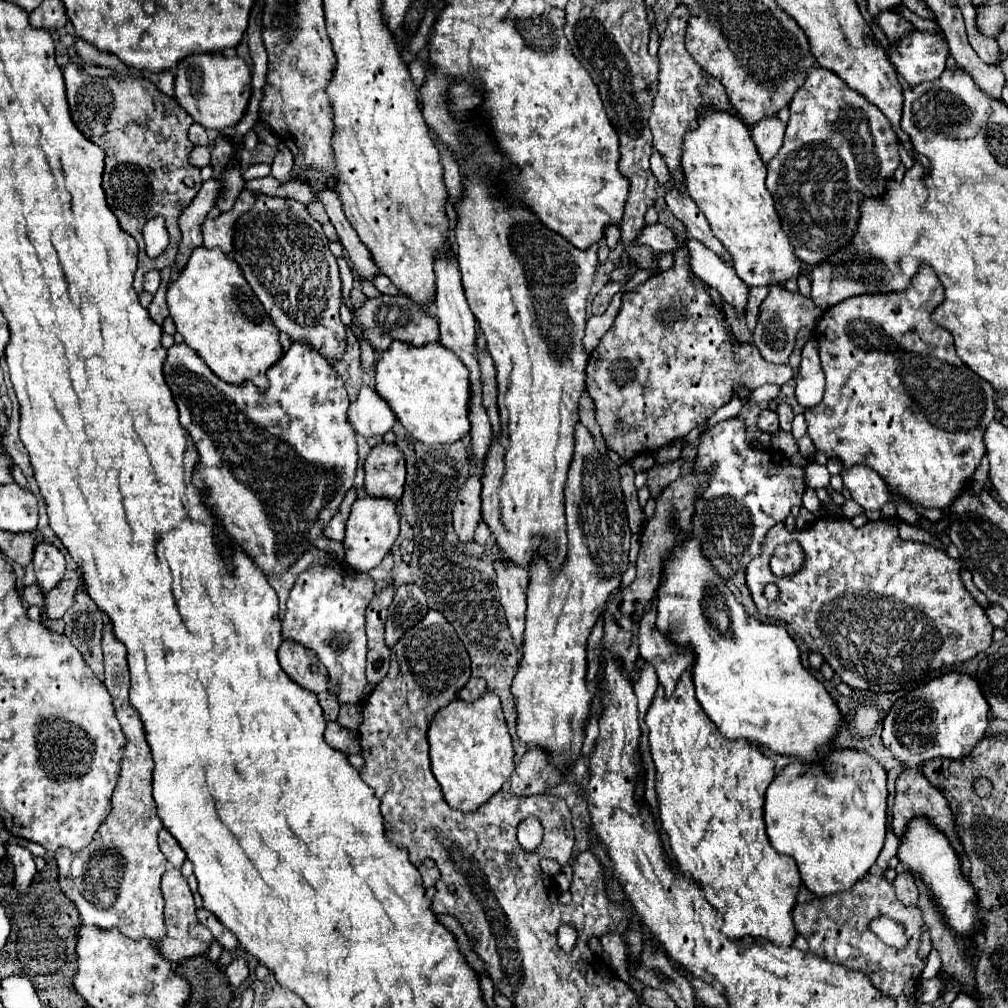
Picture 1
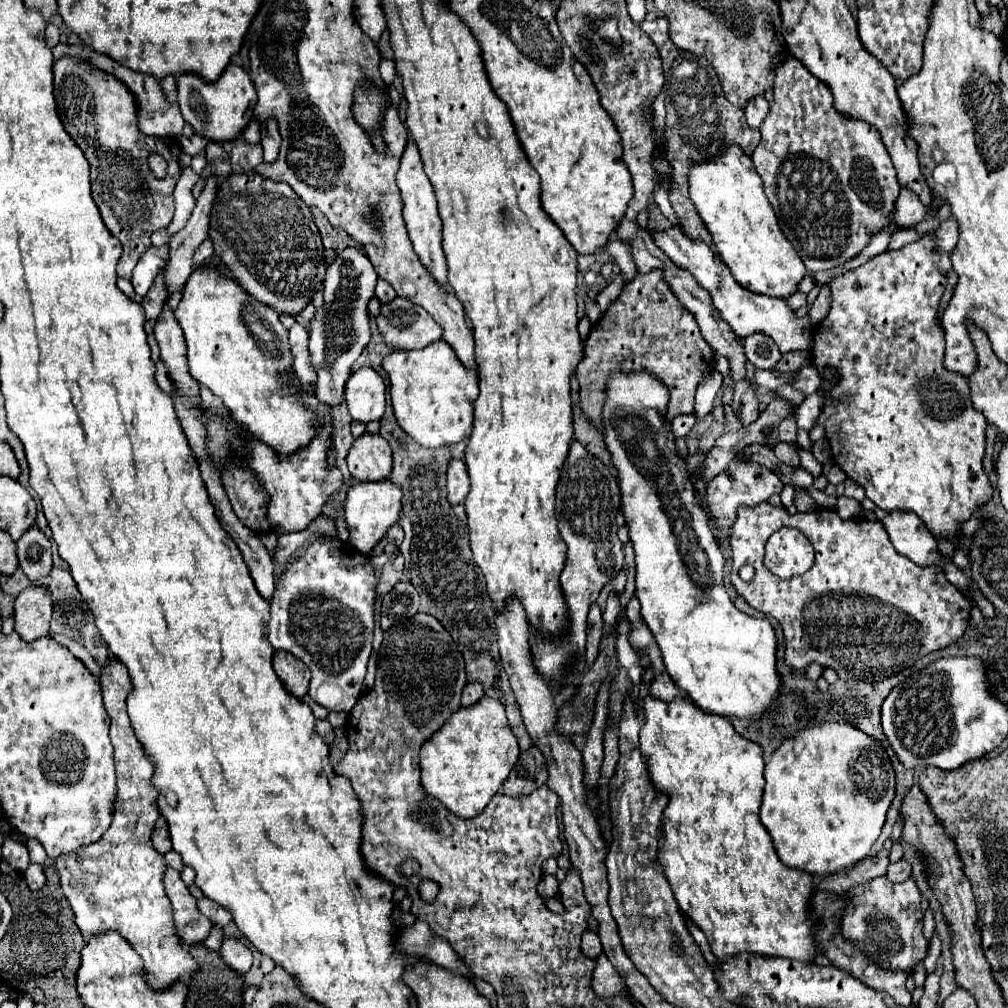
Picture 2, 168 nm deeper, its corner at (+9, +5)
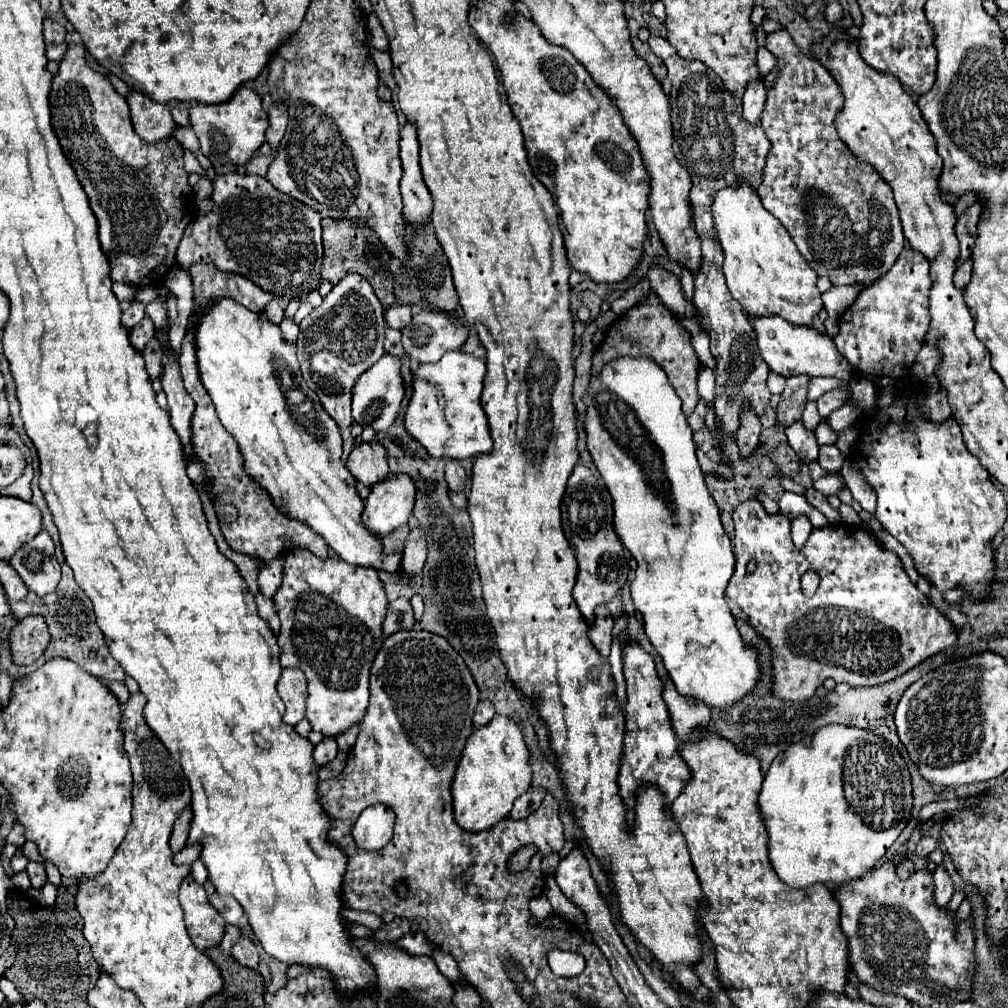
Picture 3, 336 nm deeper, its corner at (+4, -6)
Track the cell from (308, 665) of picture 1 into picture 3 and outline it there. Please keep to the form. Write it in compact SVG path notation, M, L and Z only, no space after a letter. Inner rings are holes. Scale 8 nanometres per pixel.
M284 669L278 681L278 693L286 707L282 721L288 725L296 725L298 721L302 721L306 711L306 695L308 695L306 677L302 675L302 671Z

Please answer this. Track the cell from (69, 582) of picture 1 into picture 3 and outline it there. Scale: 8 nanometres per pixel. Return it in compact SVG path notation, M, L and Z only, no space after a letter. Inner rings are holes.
M24 617L10 633L10 651L16 665L32 665L46 649L50 633L42 617Z

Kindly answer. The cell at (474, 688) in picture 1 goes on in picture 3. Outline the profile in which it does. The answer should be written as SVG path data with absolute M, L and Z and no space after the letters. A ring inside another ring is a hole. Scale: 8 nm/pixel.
M480 701L478 707L476 707L476 713L474 713L474 727L484 727L488 725L492 719L494 719L496 711L494 711L494 705L490 701Z

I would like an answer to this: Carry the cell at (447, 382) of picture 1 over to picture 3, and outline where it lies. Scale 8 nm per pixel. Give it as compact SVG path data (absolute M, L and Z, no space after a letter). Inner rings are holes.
M450 351L438 363L420 365L414 371L414 395L408 403L404 425L432 457L472 459L492 451L486 413L480 405L484 375L486 359L476 359L462 351Z

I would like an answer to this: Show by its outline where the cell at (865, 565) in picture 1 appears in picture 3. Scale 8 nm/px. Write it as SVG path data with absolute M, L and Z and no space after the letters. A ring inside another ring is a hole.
M748 499L748 501L742 501L734 511L732 511L732 521L734 521L734 555L736 555L736 571L728 583L728 589L726 589L726 595L740 605L740 609L748 615L748 621L750 625L756 629L758 635L762 635L770 649L772 649L772 691L774 695L778 695L780 699L790 699L790 701L802 701L802 699L810 699L814 693L816 693L816 687L824 683L824 679L832 677L836 683L850 683L852 687L872 687L872 685L882 685L886 681L892 681L896 679L898 675L904 675L908 669L920 665L922 661L926 661L928 657L936 655L936 653L942 653L944 649L952 647L958 639L956 635L956 629L952 627L952 623L928 601L928 597L924 593L920 593L914 583L910 581L910 577L906 575L904 567L902 567L902 561L896 553L892 551L886 551L884 547L878 545L878 541L866 533L864 529L860 527L854 527L854 525L828 525L828 527L822 527L822 529L814 529L812 535L808 537L808 541L804 543L802 549L798 549L794 543L792 543L792 537L790 537L790 519L782 513L776 513L776 515L770 515L764 511L762 503L758 499ZM752 559L756 559L758 567L754 573L746 573L746 563ZM806 571L816 571L820 575L820 587L816 591L814 597L806 597L800 589L800 577L806 573Z

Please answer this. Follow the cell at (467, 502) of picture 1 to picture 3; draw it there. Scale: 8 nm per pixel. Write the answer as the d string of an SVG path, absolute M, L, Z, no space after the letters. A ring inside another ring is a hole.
M446 459L446 481L452 491L460 491L466 487L466 469L460 461Z

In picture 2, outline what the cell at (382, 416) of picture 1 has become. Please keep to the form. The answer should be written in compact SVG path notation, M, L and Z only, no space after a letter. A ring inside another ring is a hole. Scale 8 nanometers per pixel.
M369 366L353 372L345 384L345 404L355 422L381 420L385 412L385 382Z

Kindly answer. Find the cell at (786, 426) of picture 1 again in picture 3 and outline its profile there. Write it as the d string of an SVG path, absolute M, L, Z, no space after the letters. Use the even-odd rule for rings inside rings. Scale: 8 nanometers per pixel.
M800 421L788 425L784 429L792 449L796 451L798 459L804 463L804 465L810 465L812 461L818 459L818 441L816 441L816 435L812 431L808 431Z

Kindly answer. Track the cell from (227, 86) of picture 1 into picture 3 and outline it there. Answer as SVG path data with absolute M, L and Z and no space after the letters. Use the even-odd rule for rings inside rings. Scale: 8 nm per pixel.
M240 87L230 101L220 105L202 105L192 103L190 107L190 125L200 141L200 151L218 165L246 165L254 153L264 143L264 133L268 129L268 115L262 109L262 99L256 91Z

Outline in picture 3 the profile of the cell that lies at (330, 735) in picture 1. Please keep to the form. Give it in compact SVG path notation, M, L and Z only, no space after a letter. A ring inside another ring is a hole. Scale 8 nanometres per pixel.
M326 737L326 739L322 739L322 741L314 747L314 763L316 763L318 767L322 767L322 765L330 763L330 761L336 757L336 753L338 753L336 741Z

